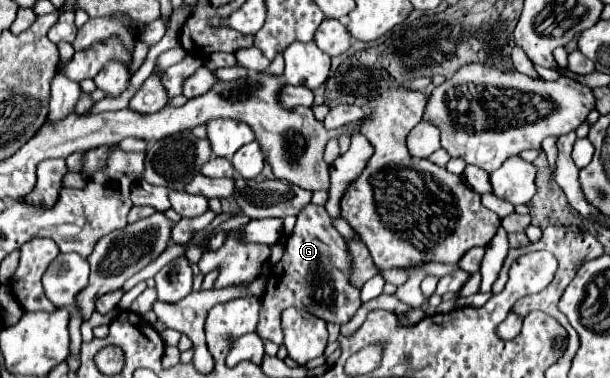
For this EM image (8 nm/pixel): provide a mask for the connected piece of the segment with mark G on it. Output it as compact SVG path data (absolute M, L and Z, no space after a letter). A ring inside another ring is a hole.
M310 203L306 211L298 215L296 227L292 235L286 239L286 247L280 263L272 267L272 273L268 277L262 295L260 321L256 325L256 333L262 339L282 345L280 313L286 307L306 309L316 317L324 319L326 323L336 323L336 325L348 323L358 311L358 307L362 305L358 289L352 289L350 299L346 299L346 291L350 289L348 275L350 275L350 261L348 261L344 237L334 229L326 209Z

